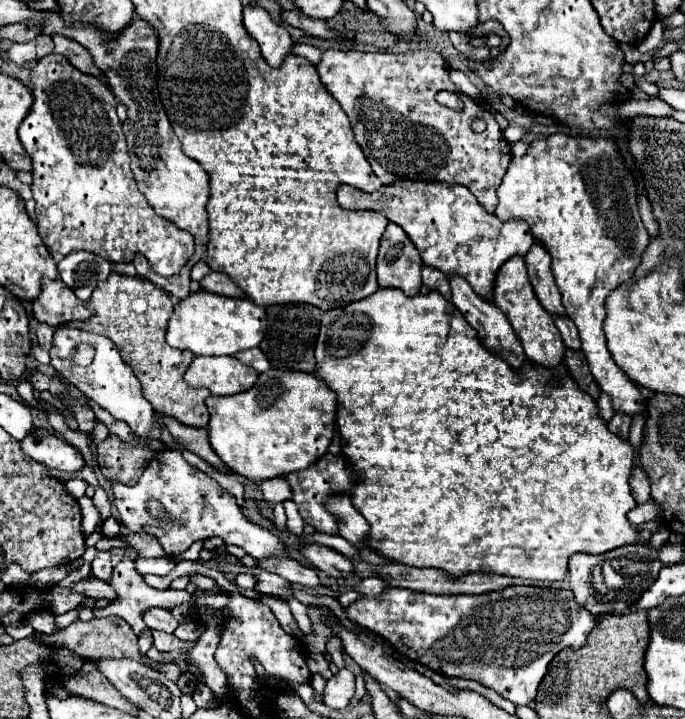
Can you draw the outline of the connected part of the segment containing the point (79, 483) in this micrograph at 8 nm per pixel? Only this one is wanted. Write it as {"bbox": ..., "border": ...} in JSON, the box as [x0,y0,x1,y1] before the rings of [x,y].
{"bbox":[64,477,88,499],"border":[[[72,477],[72,479],[64,481],[64,487],[66,487],[66,491],[70,491],[70,495],[74,495],[74,499],[80,499],[84,495],[88,483],[80,477]]]}

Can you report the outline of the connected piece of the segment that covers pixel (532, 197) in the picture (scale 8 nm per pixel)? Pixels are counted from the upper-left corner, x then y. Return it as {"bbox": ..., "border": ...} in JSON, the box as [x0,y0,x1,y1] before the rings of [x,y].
{"bbox":[496,133,650,417],"border":[[[556,133],[542,141],[532,141],[528,153],[524,157],[514,157],[510,167],[498,187],[498,207],[496,217],[500,221],[522,219],[530,225],[530,231],[536,241],[544,245],[544,249],[552,257],[552,275],[562,293],[562,303],[568,311],[568,317],[576,323],[582,339],[582,351],[590,363],[590,373],[594,375],[598,387],[610,397],[614,413],[628,417],[646,417],[646,399],[638,391],[638,387],[622,373],[622,369],[612,361],[606,349],[606,337],[602,331],[602,323],[606,319],[606,299],[610,291],[626,283],[638,263],[642,261],[642,253],[650,243],[650,235],[642,225],[638,213],[638,185],[634,175],[624,165],[620,157],[618,145],[612,139],[596,139],[596,137],[572,137],[568,133]]]}

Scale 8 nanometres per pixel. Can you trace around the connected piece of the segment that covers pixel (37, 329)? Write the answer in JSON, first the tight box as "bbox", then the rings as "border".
{"bbox":[32,321,54,349],"border":[[[32,321],[32,329],[34,329],[34,333],[36,333],[36,339],[38,339],[38,343],[42,345],[42,349],[50,349],[52,347],[52,335],[54,335],[54,329],[50,327],[50,325],[46,325],[46,323],[36,323],[36,321]]]}

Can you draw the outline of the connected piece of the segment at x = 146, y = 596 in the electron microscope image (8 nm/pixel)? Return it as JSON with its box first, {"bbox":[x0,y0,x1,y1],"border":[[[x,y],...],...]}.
{"bbox":[102,557,196,637],"border":[[[124,557],[116,567],[114,567],[114,571],[112,571],[112,577],[110,577],[110,581],[108,581],[114,589],[116,589],[116,593],[118,593],[118,599],[116,601],[112,601],[108,607],[104,607],[104,613],[102,613],[102,617],[122,617],[130,627],[132,627],[132,631],[134,631],[134,635],[138,637],[138,635],[142,635],[142,631],[146,631],[146,623],[142,621],[142,611],[146,611],[146,609],[150,609],[150,607],[162,607],[166,609],[172,609],[172,607],[176,607],[185,602],[194,603],[194,598],[196,594],[189,594],[186,590],[175,590],[169,588],[167,590],[156,590],[150,586],[148,586],[142,577],[134,571],[134,561],[132,559],[128,559],[128,557]]]}

